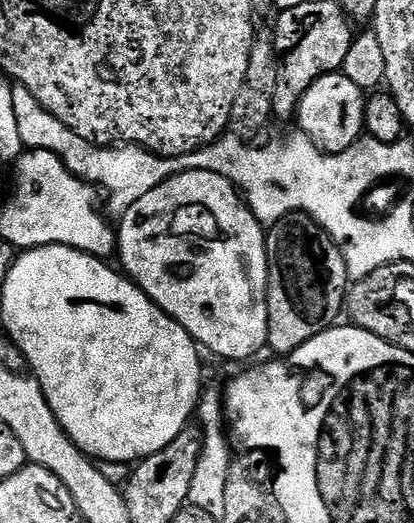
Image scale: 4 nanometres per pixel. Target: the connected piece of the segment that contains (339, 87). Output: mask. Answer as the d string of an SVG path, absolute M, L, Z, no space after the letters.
M345 74L320 75L307 89L307 93L303 93L297 106L295 123L301 126L298 127L300 134L312 139L325 154L338 155L362 138L366 130L366 98L366 92Z

